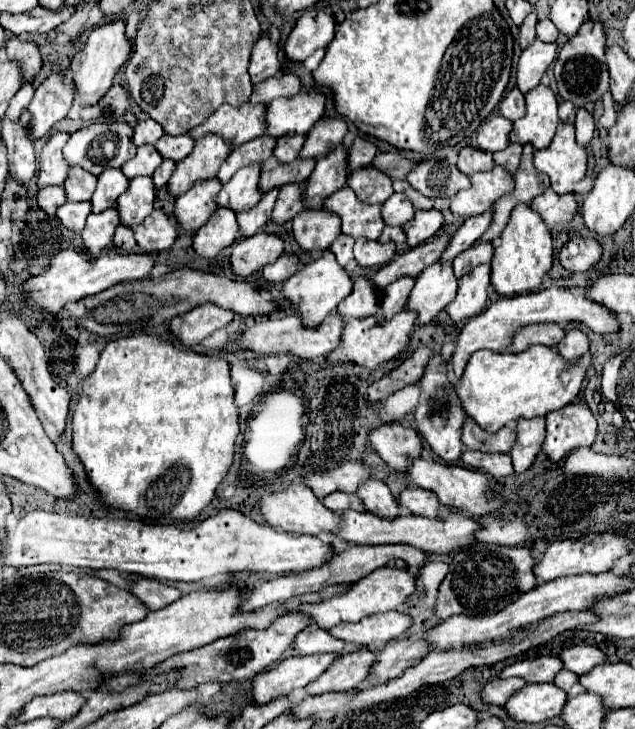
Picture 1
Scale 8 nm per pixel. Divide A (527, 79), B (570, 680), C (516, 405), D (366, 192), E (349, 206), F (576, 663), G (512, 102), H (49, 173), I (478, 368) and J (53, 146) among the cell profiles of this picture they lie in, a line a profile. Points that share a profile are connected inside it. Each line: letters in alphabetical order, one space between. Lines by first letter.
A
B
C I
D
E
F
G
H J

